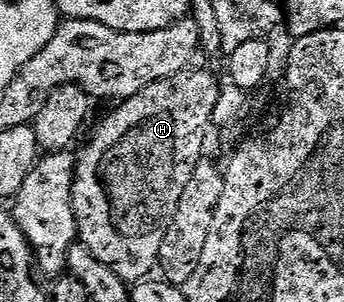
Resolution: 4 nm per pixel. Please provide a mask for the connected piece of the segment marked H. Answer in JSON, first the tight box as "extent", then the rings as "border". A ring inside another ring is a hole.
{"extent":[71,69,220,284],"border":[[[185,69],[141,88],[137,96],[125,98],[114,107],[115,111],[95,130],[87,142],[83,155],[75,164],[75,179],[71,189],[71,203],[75,224],[79,229],[78,241],[101,264],[105,264],[121,281],[138,284],[148,277],[150,270],[159,265],[161,244],[173,216],[177,216],[177,204],[189,185],[193,168],[205,156],[207,133],[213,130],[213,108],[217,108],[220,79],[211,78],[212,71]]]}

